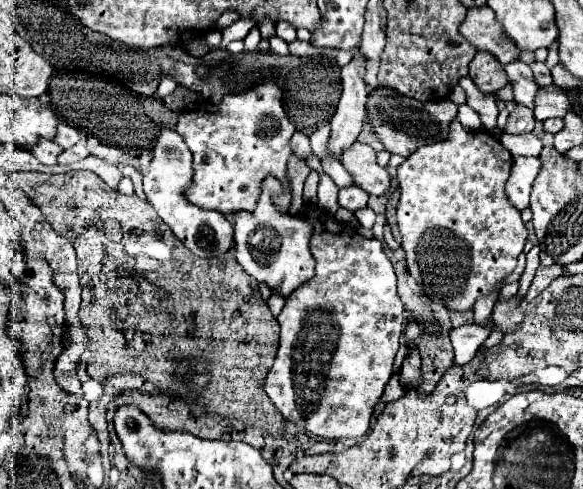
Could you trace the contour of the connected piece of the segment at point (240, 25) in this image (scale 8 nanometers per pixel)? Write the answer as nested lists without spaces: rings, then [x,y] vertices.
[[[239,19],[233,25],[229,25],[227,29],[223,29],[223,39],[219,43],[219,49],[225,49],[231,41],[241,41],[245,39],[245,35],[251,31],[253,23],[249,19]]]

